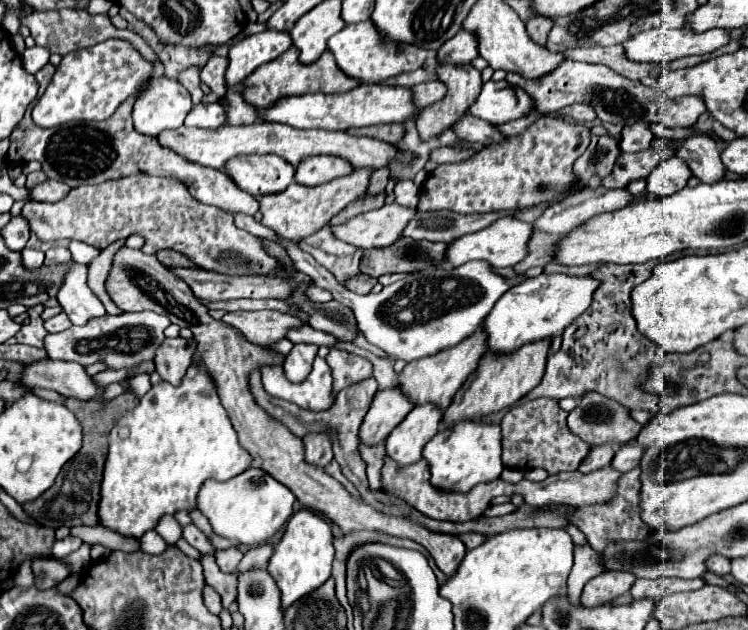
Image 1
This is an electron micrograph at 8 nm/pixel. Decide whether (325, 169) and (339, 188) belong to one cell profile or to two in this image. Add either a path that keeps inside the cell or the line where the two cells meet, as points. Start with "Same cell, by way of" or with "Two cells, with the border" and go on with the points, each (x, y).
Two cells, with the border (294, 182), (309, 187), (316, 187), (317, 185), (328, 183), (333, 179), (353, 174), (354, 168)

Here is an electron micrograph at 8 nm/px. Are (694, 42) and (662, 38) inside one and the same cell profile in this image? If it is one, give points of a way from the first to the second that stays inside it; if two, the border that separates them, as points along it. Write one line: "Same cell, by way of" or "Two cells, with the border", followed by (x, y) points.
Same cell, by way of (678, 42)

